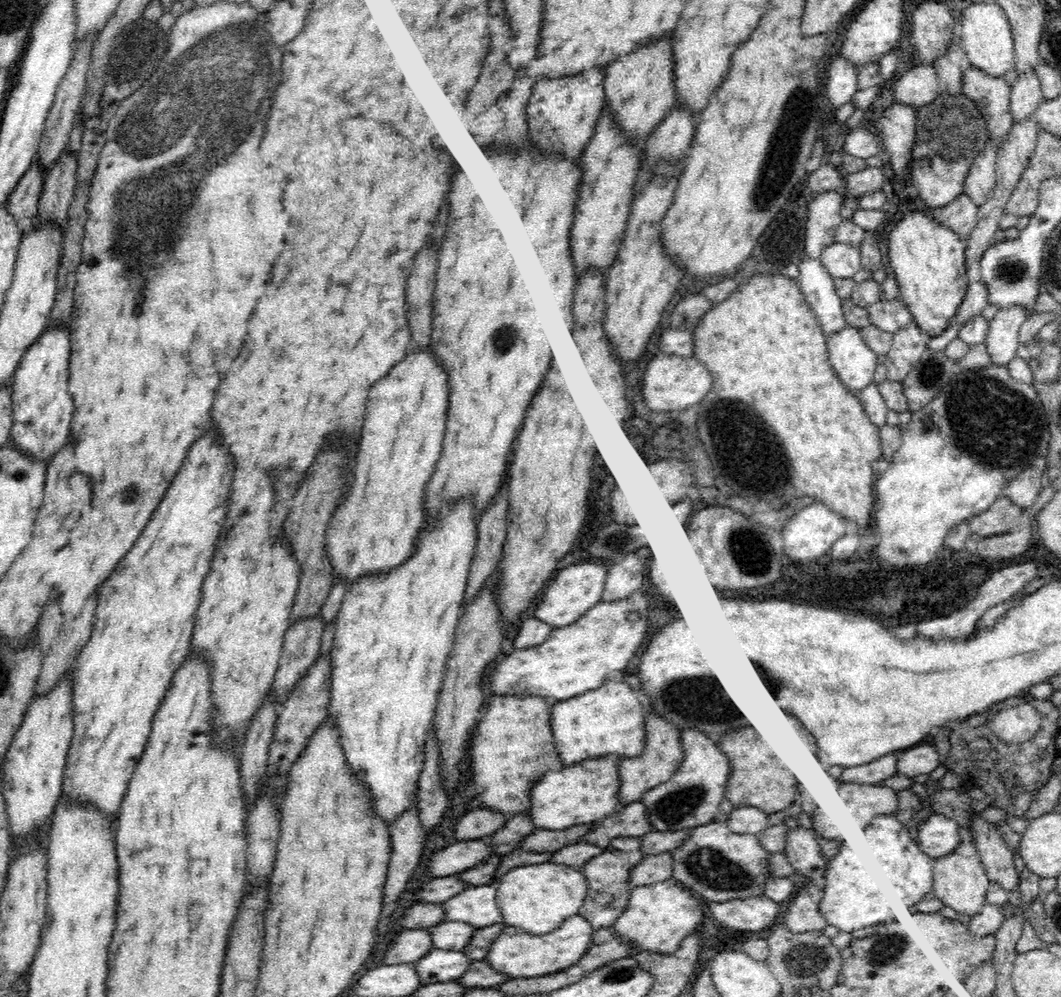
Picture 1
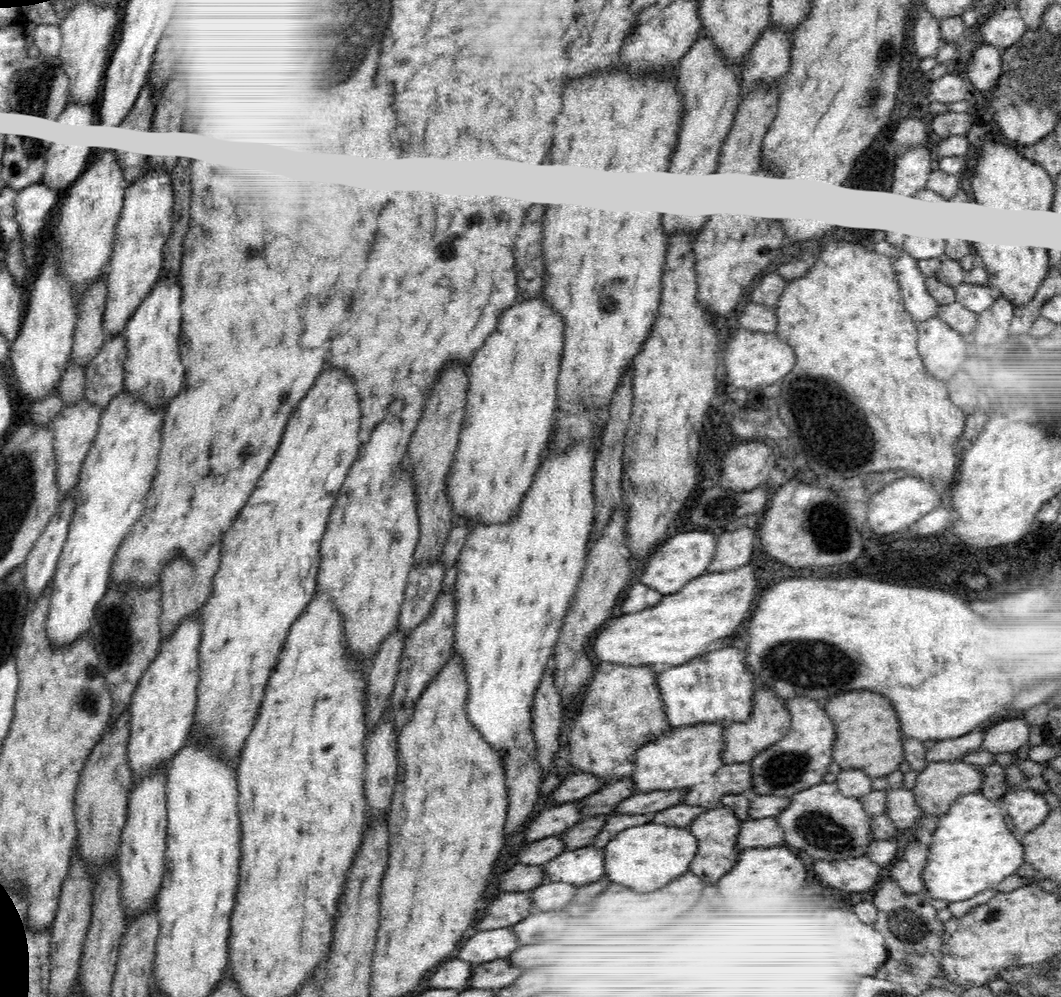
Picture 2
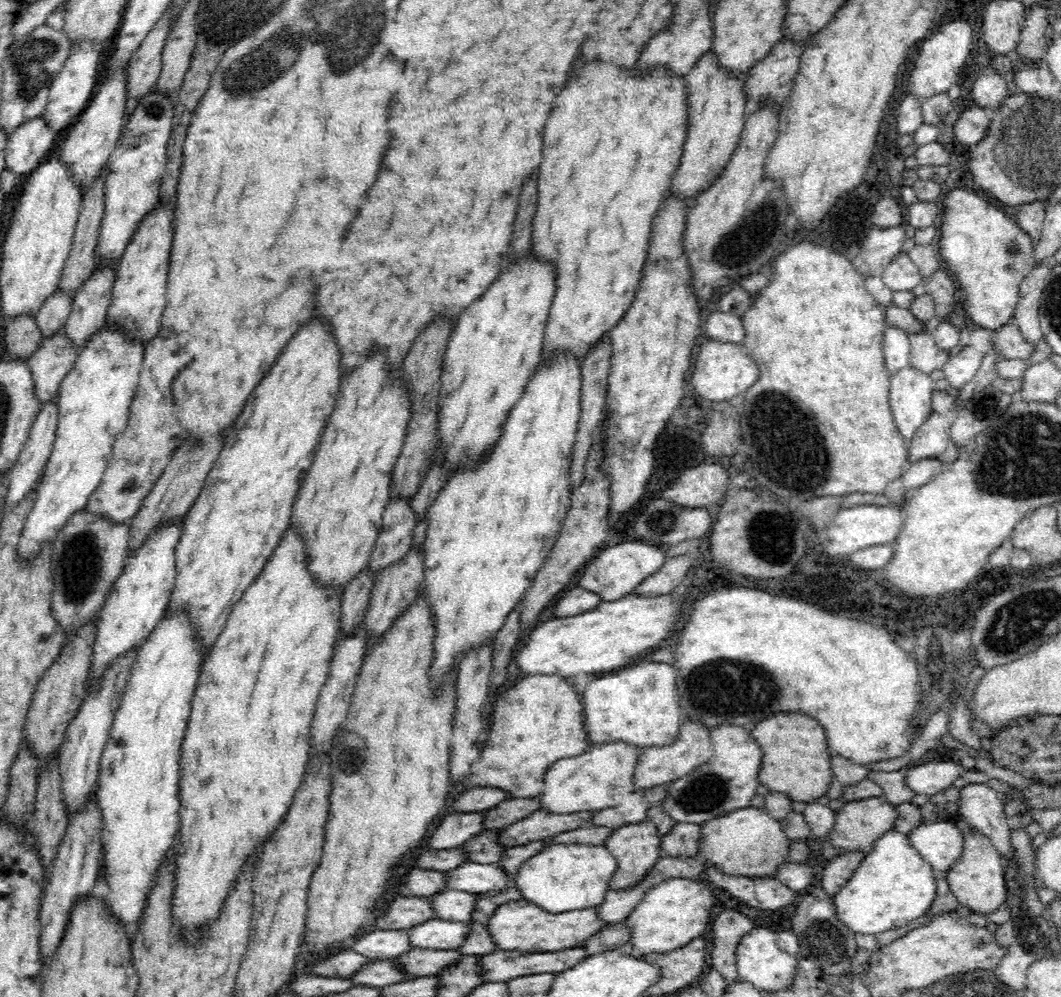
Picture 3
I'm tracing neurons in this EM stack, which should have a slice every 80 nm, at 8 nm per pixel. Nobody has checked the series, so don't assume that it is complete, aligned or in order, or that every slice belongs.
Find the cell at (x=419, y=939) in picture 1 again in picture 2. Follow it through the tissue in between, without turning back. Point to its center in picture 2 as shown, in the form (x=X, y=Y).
(x=508, y=908)

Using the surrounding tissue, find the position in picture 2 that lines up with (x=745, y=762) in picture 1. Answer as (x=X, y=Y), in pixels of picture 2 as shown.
(x=858, y=727)

